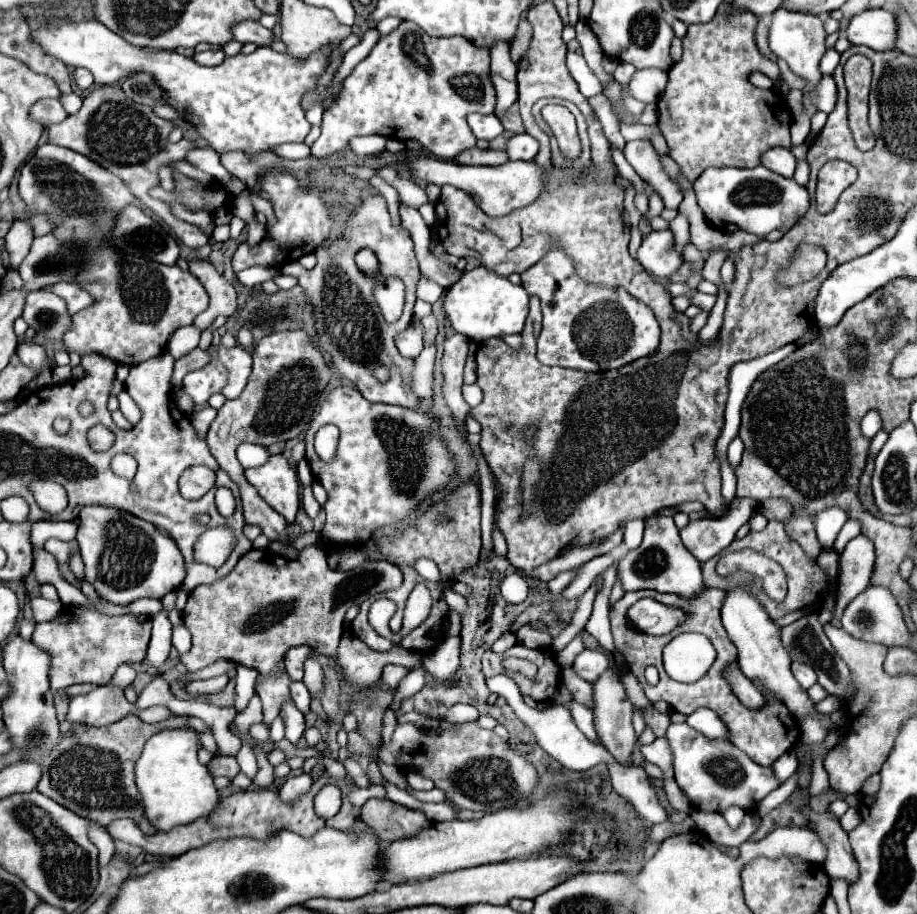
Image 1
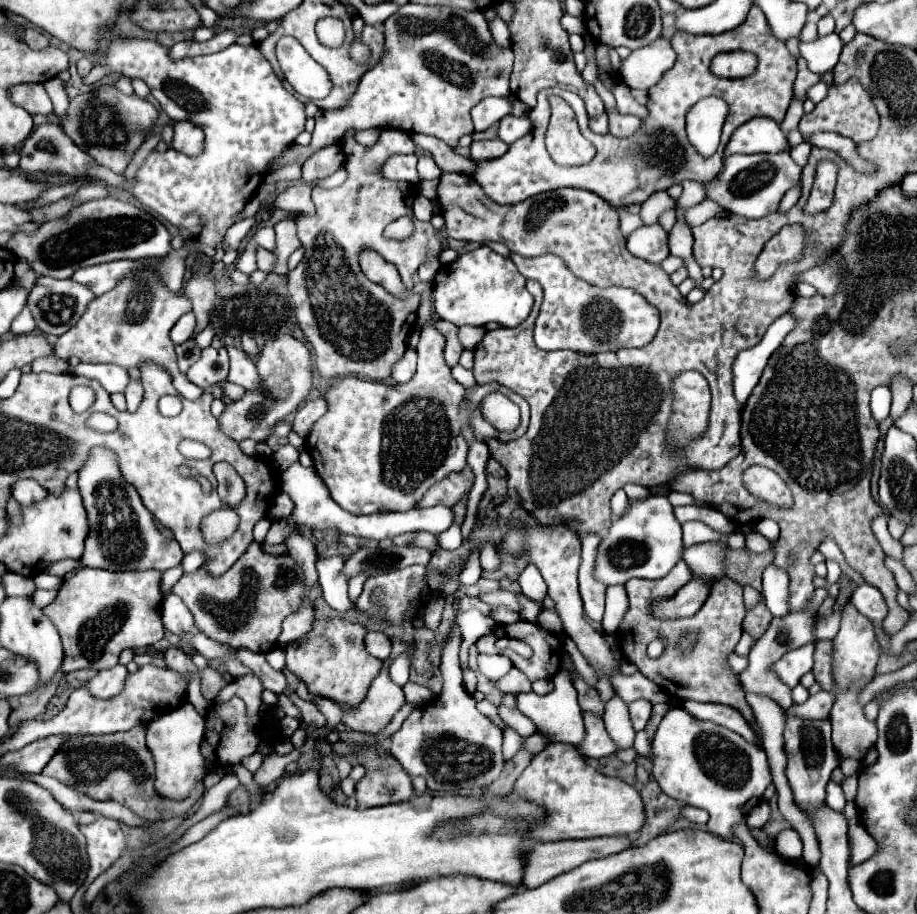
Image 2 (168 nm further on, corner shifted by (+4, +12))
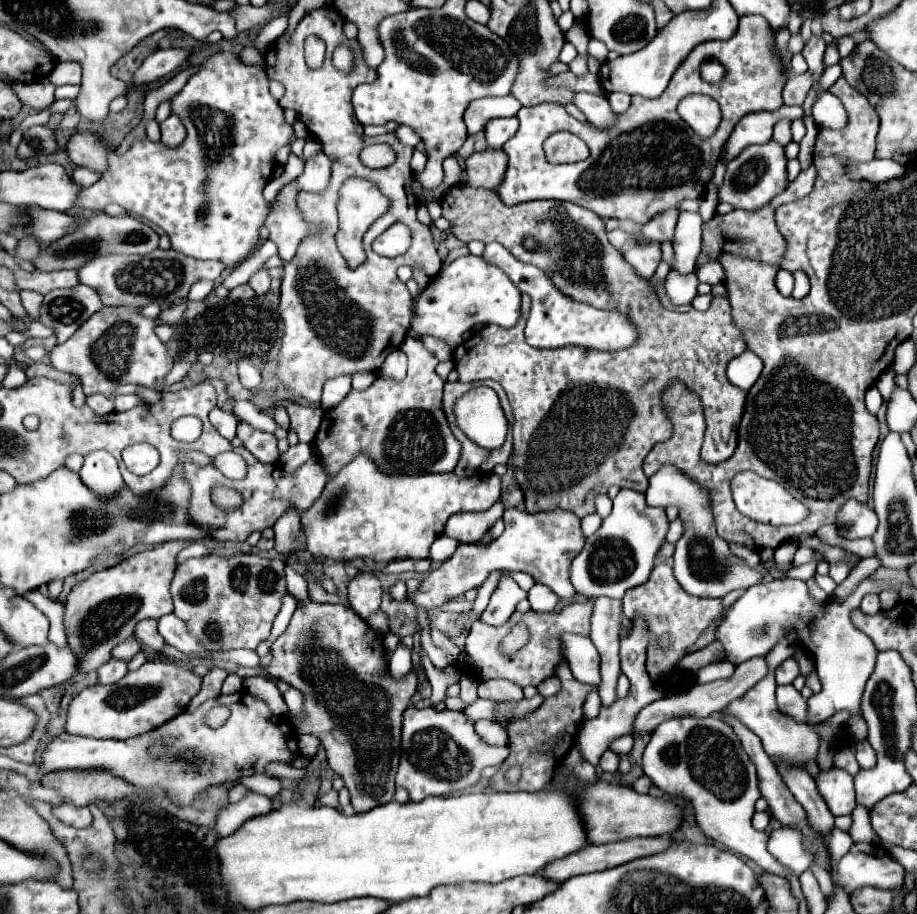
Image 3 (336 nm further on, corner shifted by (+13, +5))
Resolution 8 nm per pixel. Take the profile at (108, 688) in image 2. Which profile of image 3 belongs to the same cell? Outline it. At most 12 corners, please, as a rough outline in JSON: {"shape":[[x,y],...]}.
{"shape":[[111,657],[99,667],[99,683],[117,683],[127,661]]}

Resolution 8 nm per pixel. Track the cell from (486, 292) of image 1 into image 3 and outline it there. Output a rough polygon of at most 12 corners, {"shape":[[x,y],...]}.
{"shape":[[481,257],[455,259],[415,299],[409,337],[457,347],[513,327],[521,293]]}

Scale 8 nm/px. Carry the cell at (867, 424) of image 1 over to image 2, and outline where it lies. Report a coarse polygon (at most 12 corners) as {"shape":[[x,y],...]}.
{"shape":[[890,388],[872,390],[870,410],[876,422],[890,414]]}

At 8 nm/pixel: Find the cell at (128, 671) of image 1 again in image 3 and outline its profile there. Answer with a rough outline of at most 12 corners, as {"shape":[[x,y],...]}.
{"shape":[[137,639],[119,643],[111,653],[127,661],[141,649]]}

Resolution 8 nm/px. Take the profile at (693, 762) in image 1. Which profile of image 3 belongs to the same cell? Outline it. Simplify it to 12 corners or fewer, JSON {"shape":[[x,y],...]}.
{"shape":[[717,719],[661,723],[643,773],[709,839],[783,877],[755,765]]}

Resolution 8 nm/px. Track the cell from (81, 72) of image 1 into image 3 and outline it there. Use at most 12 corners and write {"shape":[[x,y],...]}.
{"shape":[[57,63],[49,81],[53,85],[81,83],[81,65]]}

